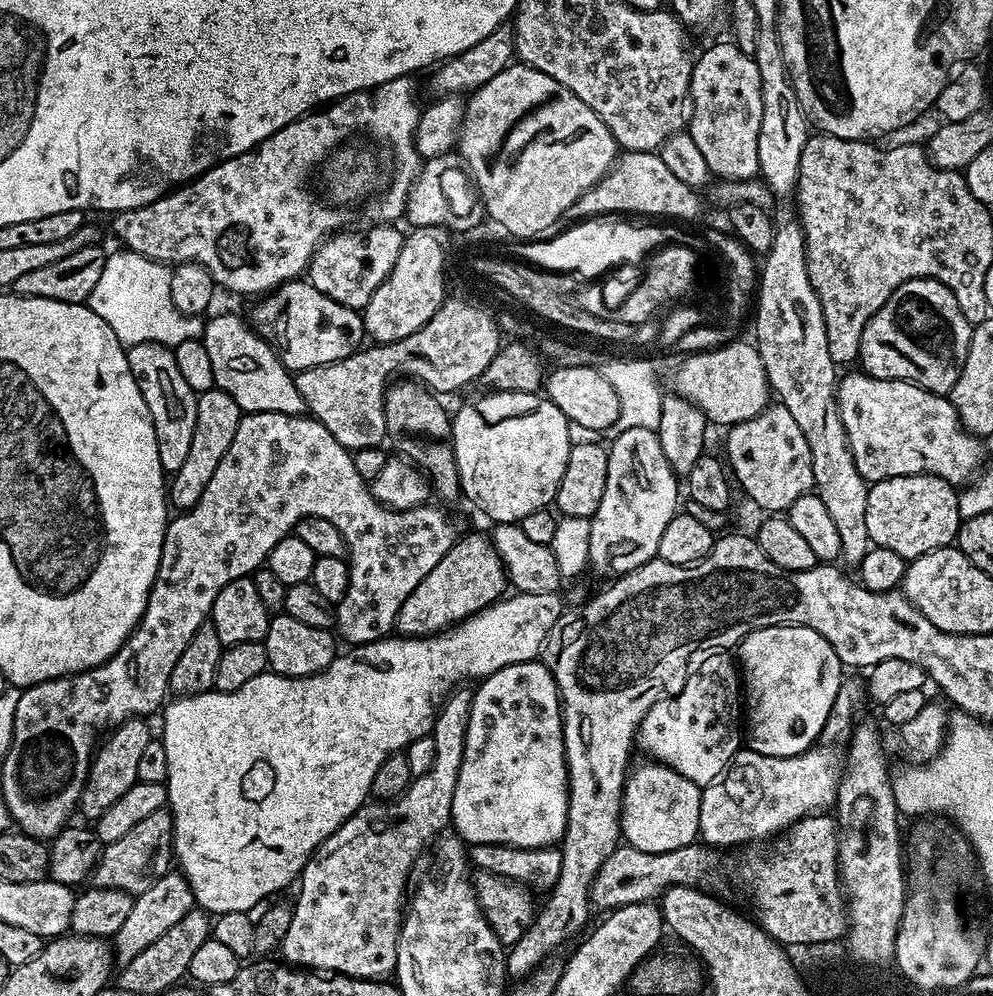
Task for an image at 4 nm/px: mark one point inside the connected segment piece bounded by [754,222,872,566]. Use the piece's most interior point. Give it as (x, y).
(790, 338)

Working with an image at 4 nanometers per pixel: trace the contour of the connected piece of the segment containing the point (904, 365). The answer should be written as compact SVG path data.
M926 278L902 282L890 294L886 306L866 322L859 367L874 378L905 380L931 392L951 393L962 374L973 327L966 314L962 314L958 298L942 282Z

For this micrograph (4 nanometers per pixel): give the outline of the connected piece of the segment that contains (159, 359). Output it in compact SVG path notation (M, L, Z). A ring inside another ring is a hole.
M142 342L127 349L130 370L142 390L142 398L146 398L146 406L150 410L150 418L154 422L154 430L158 438L158 454L165 473L174 474L182 470L190 451L190 442L194 438L194 422L196 421L196 398L198 393L190 390L178 371L175 351L169 345Z

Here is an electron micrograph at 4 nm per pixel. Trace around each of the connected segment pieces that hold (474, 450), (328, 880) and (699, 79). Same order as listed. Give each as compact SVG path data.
M494 392L461 406L452 416L452 449L460 475L463 499L481 508L496 524L515 524L534 510L548 508L555 501L562 470L574 437L568 433L570 421L547 395L535 392Z
M460 686L449 692L436 713L436 724L430 733L436 747L432 769L415 777L410 787L395 800L365 802L355 814L346 818L346 822L342 822L342 826L338 826L338 830L334 830L334 834L330 834L330 838L323 840L314 850L298 877L300 893L292 908L290 930L286 930L286 938L282 938L278 949L279 955L284 955L281 956L283 963L305 970L319 970L324 974L357 976L360 980L378 980L395 973L400 922L406 907L406 889L417 867L416 859L419 858L420 851L422 856L425 849L452 822L454 786L458 786L458 770L462 766L462 754L466 750L466 730L472 709L473 693L466 689L467 687Z
M735 42L728 44L712 44L701 56L695 57L692 65L692 77L690 78L690 115L686 120L686 130L694 138L698 151L702 158L706 158L706 166L712 172L713 177L720 180L755 180L760 176L760 163L758 162L758 134L762 130L762 82L758 78L758 66L755 59L749 53L744 52Z

